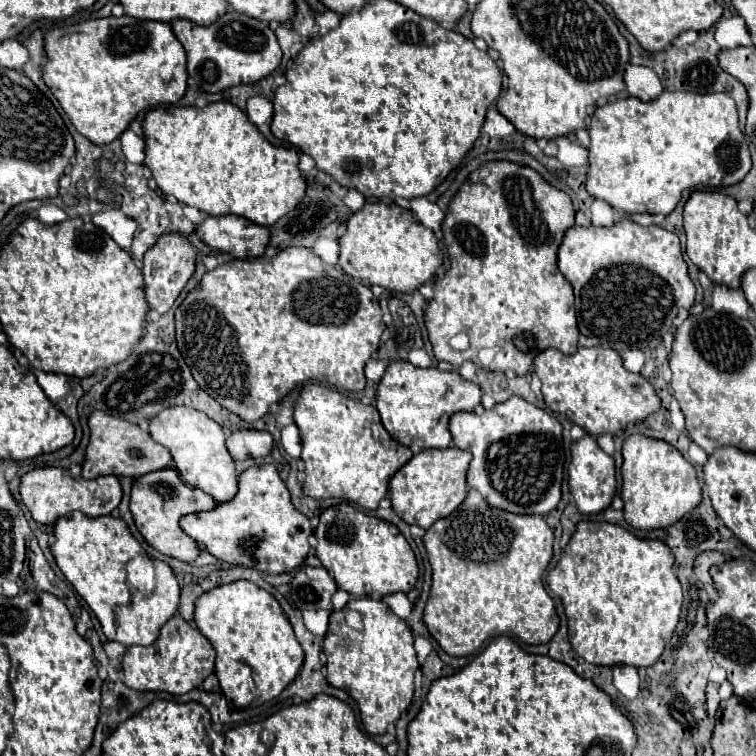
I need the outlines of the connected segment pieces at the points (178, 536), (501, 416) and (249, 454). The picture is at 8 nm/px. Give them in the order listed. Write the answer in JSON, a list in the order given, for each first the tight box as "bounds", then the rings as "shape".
[{"bounds":[130,468,216,562],"shape":[[[174,468],[156,470],[156,472],[150,472],[150,474],[138,476],[132,482],[130,512],[134,516],[134,524],[136,524],[138,532],[142,534],[142,538],[154,550],[158,550],[158,552],[162,552],[162,554],[166,554],[170,558],[182,560],[182,562],[196,560],[200,548],[178,526],[180,516],[186,516],[186,514],[192,514],[192,512],[200,512],[200,510],[212,510],[214,506],[216,506],[216,502],[206,492],[184,484],[180,474]]]},{"bounds":[448,396,564,516],"shape":[[[512,396],[490,410],[452,414],[448,430],[454,446],[472,454],[466,476],[468,486],[478,490],[490,506],[540,516],[556,508],[560,502],[564,448],[562,426],[554,416],[520,396]]]},{"bounds":[226,430,274,460],"shape":[[[236,430],[226,438],[226,448],[234,460],[248,460],[248,458],[262,458],[270,454],[274,446],[272,434],[264,430]]]}]

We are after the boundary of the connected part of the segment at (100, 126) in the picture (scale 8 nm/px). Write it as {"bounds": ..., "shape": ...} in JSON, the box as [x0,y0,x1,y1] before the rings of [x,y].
{"bounds":[42,16,186,144],"shape":[[[130,16],[86,20],[82,24],[48,30],[44,34],[44,50],[48,60],[42,64],[42,78],[46,86],[60,102],[74,128],[96,144],[116,140],[142,110],[158,104],[174,104],[186,92],[186,52],[166,22],[136,20]]]}

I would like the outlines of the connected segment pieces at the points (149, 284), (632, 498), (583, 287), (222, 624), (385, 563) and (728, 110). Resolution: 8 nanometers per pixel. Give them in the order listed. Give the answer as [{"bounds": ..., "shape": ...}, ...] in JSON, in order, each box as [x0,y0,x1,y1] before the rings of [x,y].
[{"bounds":[142,234,194,314],"shape":[[[166,234],[160,238],[160,242],[148,250],[142,262],[142,274],[144,274],[144,292],[146,292],[146,302],[150,310],[156,310],[158,314],[166,314],[174,300],[178,298],[180,290],[186,286],[188,278],[194,272],[194,252],[192,246],[188,244],[186,238],[180,234]]]},{"bounds":[620,434,702,530],"shape":[[[630,434],[624,440],[622,456],[620,498],[624,500],[624,520],[630,526],[638,530],[666,528],[700,504],[702,488],[696,470],[672,444],[642,434]]]},{"bounds":[558,220,696,352],"shape":[[[620,220],[612,226],[570,226],[558,248],[558,268],[574,288],[580,334],[594,336],[602,346],[618,352],[628,348],[656,348],[668,326],[672,326],[678,310],[688,310],[696,296],[696,288],[680,252],[678,236],[660,226],[642,228],[632,220]]]},{"bounds":[196,580,304,706],"shape":[[[248,580],[222,584],[196,600],[196,628],[216,650],[216,668],[222,694],[234,706],[262,704],[276,698],[298,674],[304,654],[278,600]]]},{"bounds":[314,504,418,598],"shape":[[[336,504],[326,508],[320,514],[320,524],[314,530],[318,540],[316,544],[316,558],[322,562],[326,570],[332,572],[334,582],[340,590],[350,592],[352,596],[376,596],[384,598],[394,592],[408,592],[418,578],[418,564],[414,552],[410,550],[406,538],[398,532],[398,528],[390,522],[384,522],[376,516],[368,516],[360,510],[354,510],[350,504]]]},{"bounds":[586,90,752,214],"shape":[[[664,90],[660,98],[650,102],[622,98],[598,106],[590,116],[590,146],[588,146],[588,176],[586,190],[590,196],[608,202],[614,210],[636,214],[670,214],[684,190],[720,188],[738,184],[752,168],[748,142],[738,128],[736,104],[728,94],[694,94],[694,92]]]}]

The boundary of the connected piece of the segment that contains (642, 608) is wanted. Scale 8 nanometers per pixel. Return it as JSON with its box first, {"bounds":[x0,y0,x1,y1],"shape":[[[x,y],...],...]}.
{"bounds":[546,520,682,666],"shape":[[[580,520],[564,556],[546,578],[562,600],[574,652],[598,666],[652,666],[682,612],[682,586],[672,564],[672,552],[660,540],[638,538],[610,522]]]}

